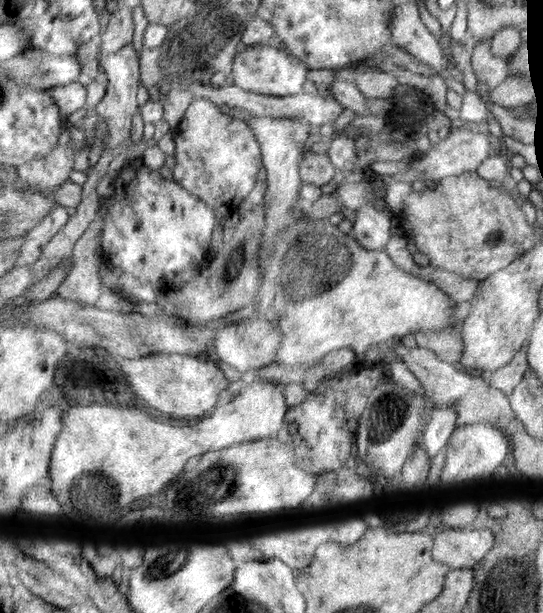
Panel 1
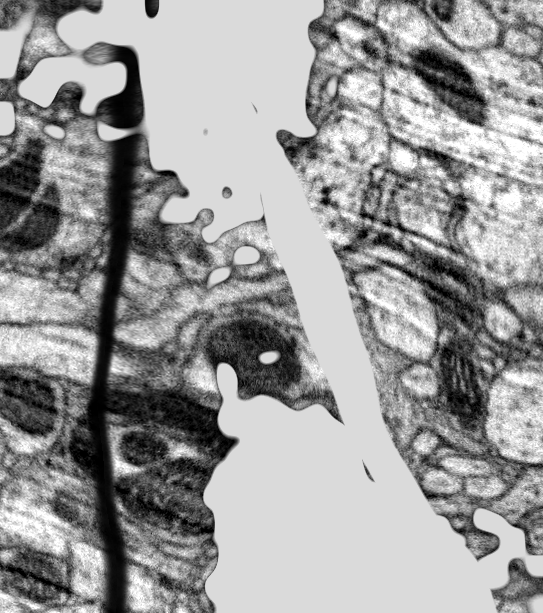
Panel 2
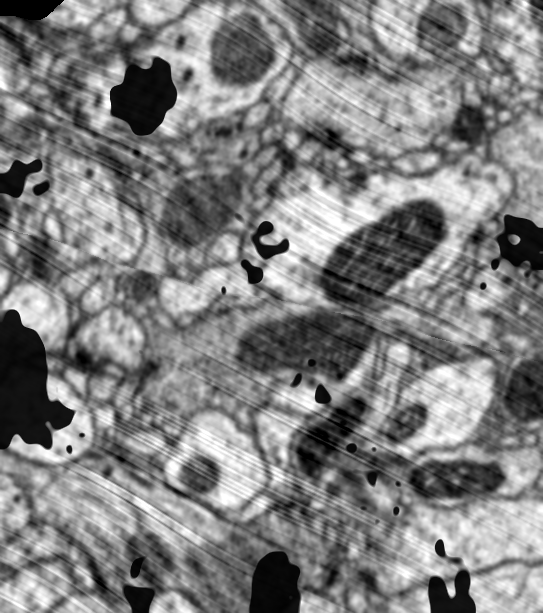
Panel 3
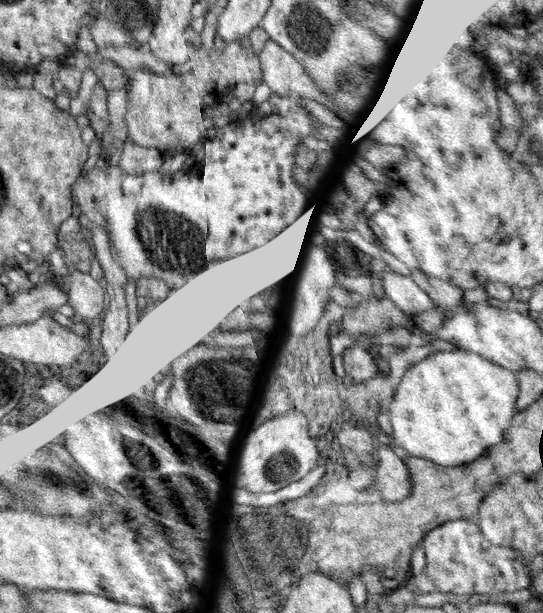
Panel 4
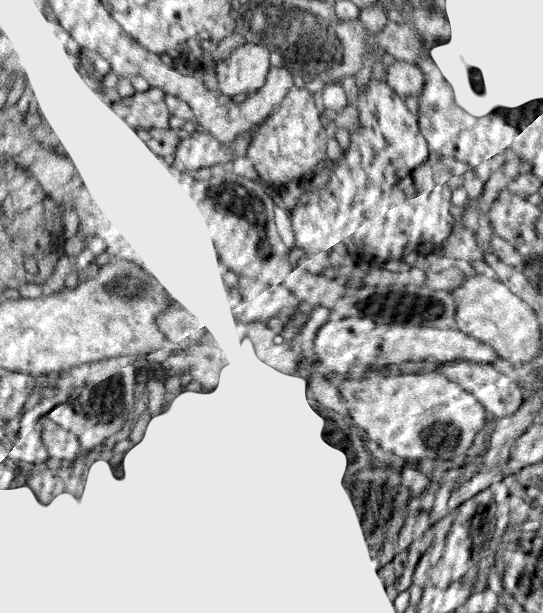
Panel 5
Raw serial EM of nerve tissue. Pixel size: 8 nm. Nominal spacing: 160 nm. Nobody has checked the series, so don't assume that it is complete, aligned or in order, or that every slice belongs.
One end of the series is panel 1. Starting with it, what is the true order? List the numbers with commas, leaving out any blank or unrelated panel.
1, 5, 2, 4, 3

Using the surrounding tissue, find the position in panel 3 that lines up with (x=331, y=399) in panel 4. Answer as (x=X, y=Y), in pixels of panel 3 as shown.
(x=138, y=411)

